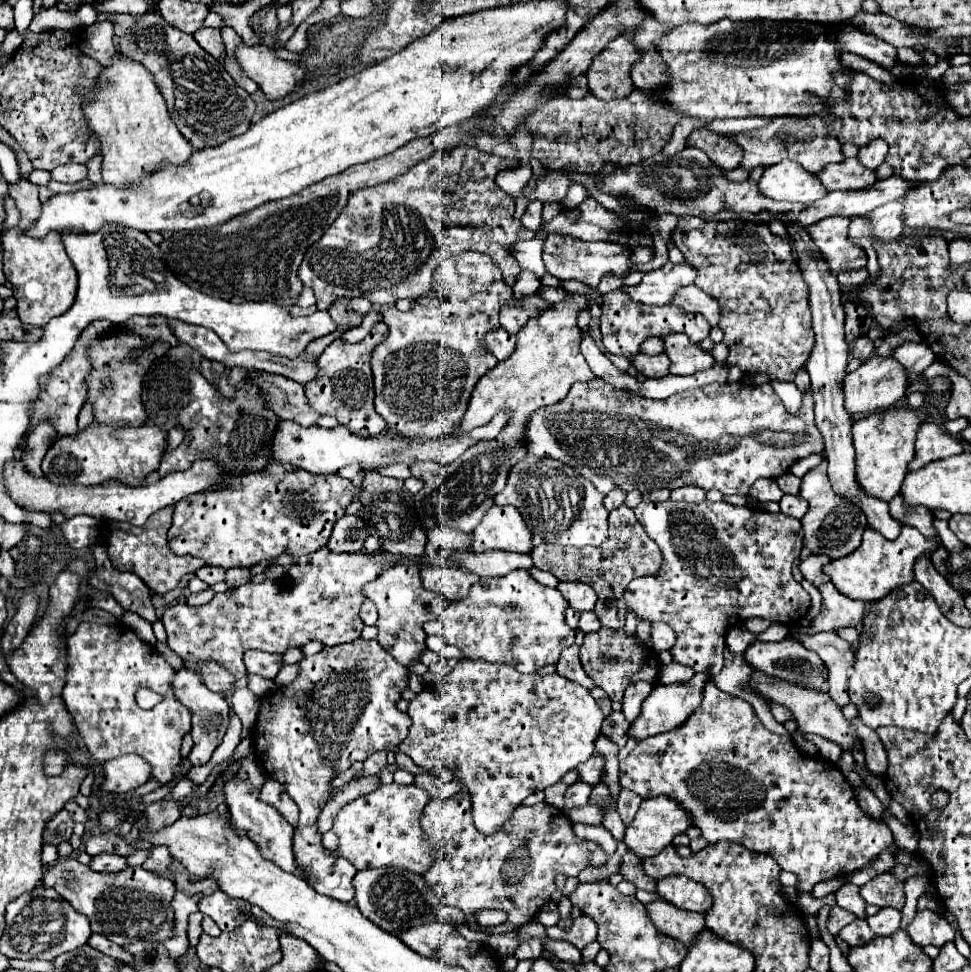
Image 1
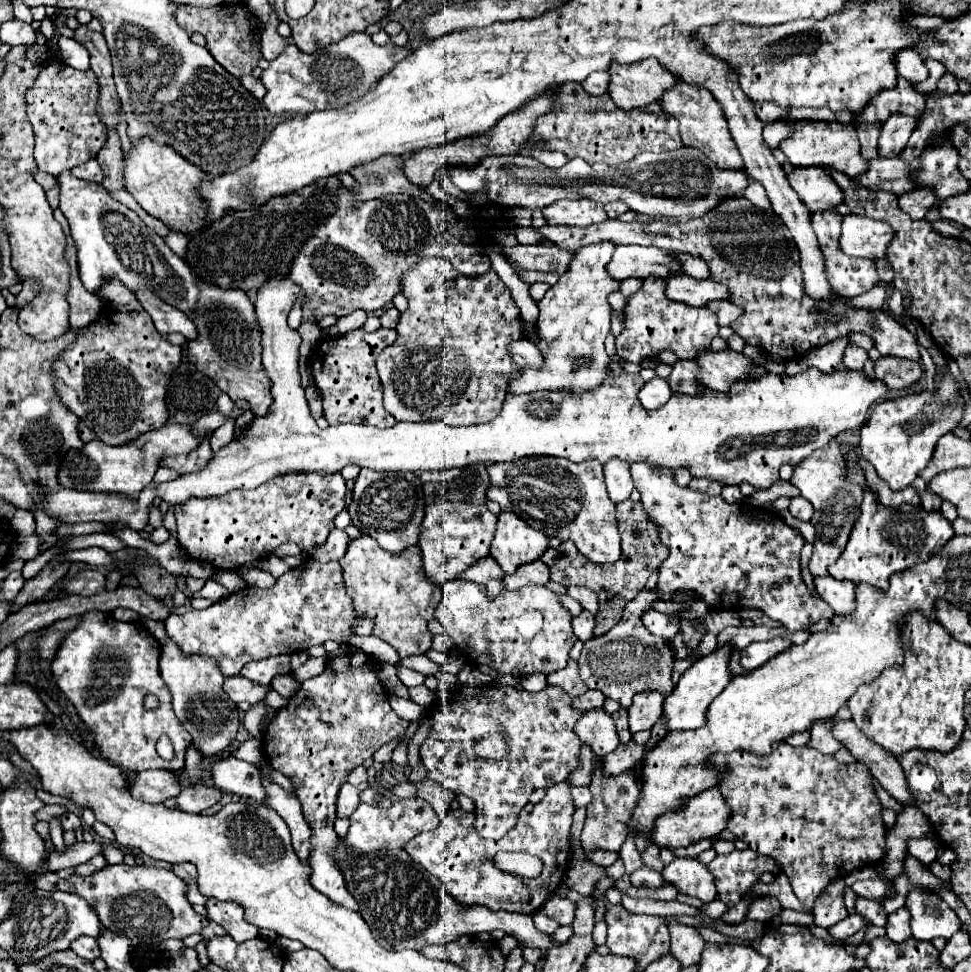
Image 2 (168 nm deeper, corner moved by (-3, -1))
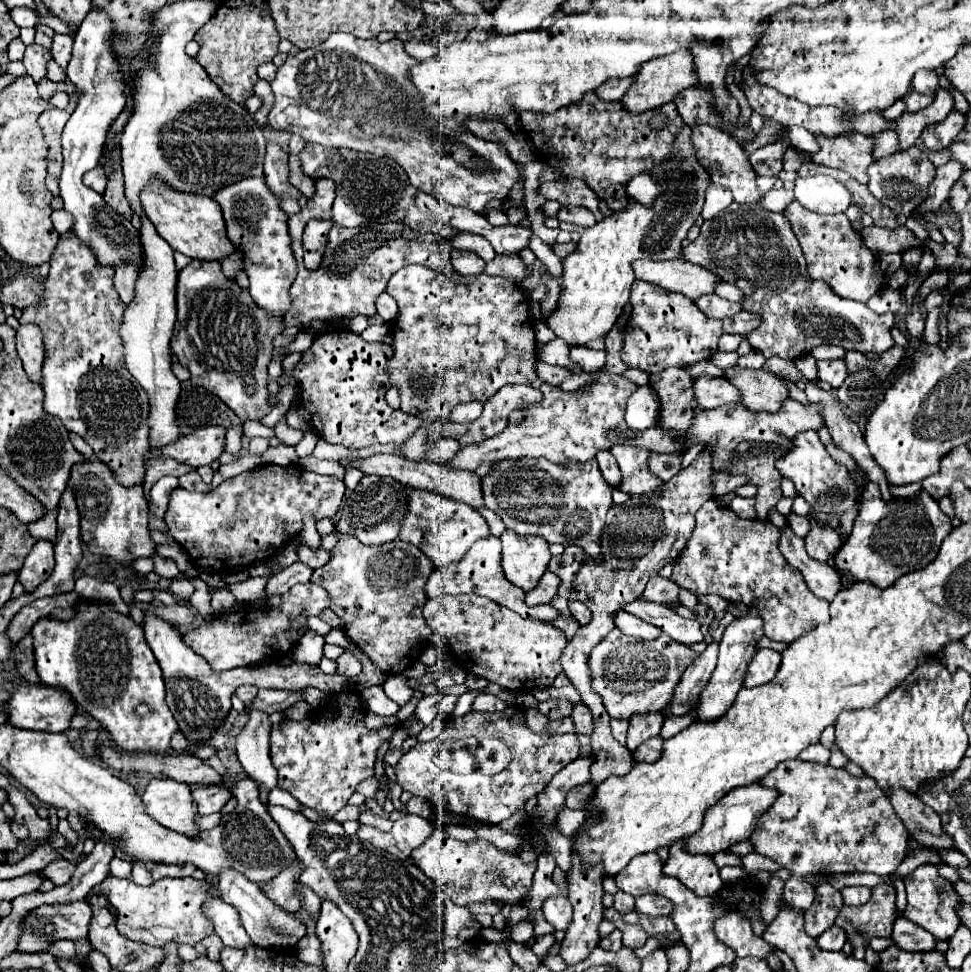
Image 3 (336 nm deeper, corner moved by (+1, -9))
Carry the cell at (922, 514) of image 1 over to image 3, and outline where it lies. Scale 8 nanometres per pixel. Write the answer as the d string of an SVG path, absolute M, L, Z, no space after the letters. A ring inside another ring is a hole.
M807 383L807 399L811 403L821 403L823 405L823 417L825 417L825 425L829 427L831 431L831 437L835 441L835 445L843 451L847 451L853 461L857 463L857 467L863 471L865 479L867 481L873 481L879 485L881 489L881 497L887 499L887 501L893 501L895 497L891 495L891 491L887 489L887 479L881 471L881 467L877 467L877 463L871 459L869 455L869 449L863 441L863 433L861 429L853 423L853 421L847 421L845 413L843 413L843 407L841 403L835 399L833 393L827 393L827 391L821 391L817 389L815 385Z

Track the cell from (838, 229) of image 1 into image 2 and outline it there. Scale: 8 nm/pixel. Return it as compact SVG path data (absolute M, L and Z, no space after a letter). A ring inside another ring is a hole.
M847 215L843 219L841 249L855 257L883 259L885 249L893 241L895 231L885 221L867 219L861 215Z

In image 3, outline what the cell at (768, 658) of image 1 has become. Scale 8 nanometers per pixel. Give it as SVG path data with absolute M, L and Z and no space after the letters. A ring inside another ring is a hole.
M757 649L753 659L747 663L747 673L743 677L743 687L757 687L773 679L775 671L779 669L781 653L773 649Z

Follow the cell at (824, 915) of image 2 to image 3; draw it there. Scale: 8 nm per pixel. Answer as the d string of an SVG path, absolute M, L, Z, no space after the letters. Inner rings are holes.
M829 883L817 885L817 899L811 905L811 909L805 911L807 935L819 937L823 931L827 931L835 923L841 907L843 907L841 893L833 885L829 885Z

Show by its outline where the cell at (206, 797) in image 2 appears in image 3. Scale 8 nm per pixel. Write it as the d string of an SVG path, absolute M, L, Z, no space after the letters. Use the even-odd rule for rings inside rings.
M201 785L201 787L193 787L191 797L197 805L199 815L211 815L221 811L221 807L227 803L231 793L223 785Z

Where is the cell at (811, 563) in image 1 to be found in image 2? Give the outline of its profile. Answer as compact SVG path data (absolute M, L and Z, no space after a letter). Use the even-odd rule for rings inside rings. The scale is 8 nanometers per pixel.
M819 537L813 543L813 557L809 561L809 571L813 575L825 575L827 567L833 565L841 555L841 549L833 543L823 543Z

